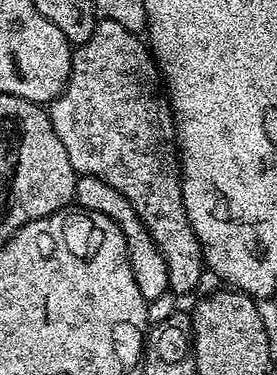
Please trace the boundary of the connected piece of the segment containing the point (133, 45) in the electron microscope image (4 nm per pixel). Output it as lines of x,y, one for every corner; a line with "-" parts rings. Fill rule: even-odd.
104,18
98,19
91,38
87,38
87,42
78,44
73,48
71,74
67,86
53,99
53,103
48,105
47,111
51,118
51,126
55,126
55,134
59,134
59,142
63,142
63,147
67,149
67,158
71,158
73,171
83,176
103,178
103,182
107,182
107,186
113,186
115,190
119,190
119,194
123,194
123,198
127,198
131,202
131,206
135,206
135,214
139,214
139,218
145,224
145,229
149,231
151,238
157,243
163,258
167,262
169,291
177,298
195,291
197,283
201,280
201,272
206,271
205,255
201,252
201,243
199,238
195,236
195,230
189,224
187,210
183,206
181,165
177,150
177,127
173,125
173,110
169,106
169,98
163,87
163,77
157,71
157,64
153,61
153,54
149,50
148,43
138,33
123,30
123,26
119,26
119,22
111,22

